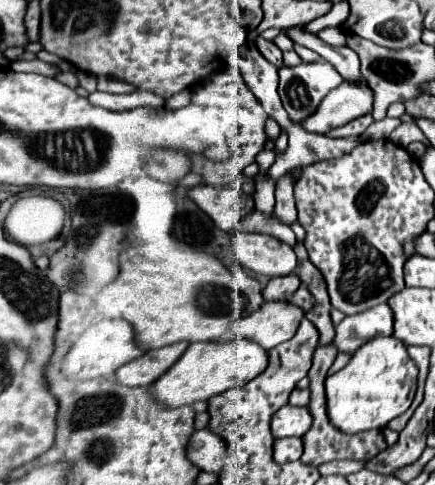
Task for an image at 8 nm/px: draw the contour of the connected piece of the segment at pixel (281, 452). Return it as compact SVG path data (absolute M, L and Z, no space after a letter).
M277 439L273 443L273 459L277 463L287 463L287 461L297 461L303 453L303 443L301 439Z

